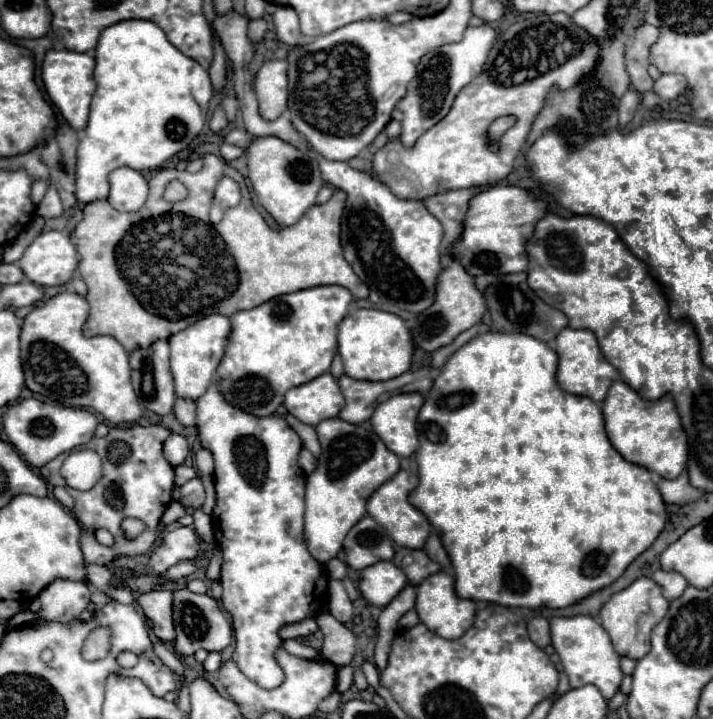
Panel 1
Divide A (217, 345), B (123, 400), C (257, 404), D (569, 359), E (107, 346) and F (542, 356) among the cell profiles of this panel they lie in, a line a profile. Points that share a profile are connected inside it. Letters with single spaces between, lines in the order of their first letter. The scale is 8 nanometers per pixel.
A
B E
C
D
F

